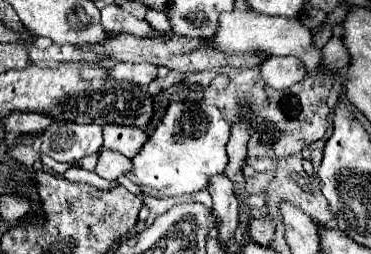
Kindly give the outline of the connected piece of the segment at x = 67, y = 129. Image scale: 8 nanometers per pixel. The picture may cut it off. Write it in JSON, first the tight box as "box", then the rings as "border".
{"box":[41,122,103,162],"border":[[[53,122],[41,136],[41,152],[57,162],[73,162],[103,146],[103,126]]]}

